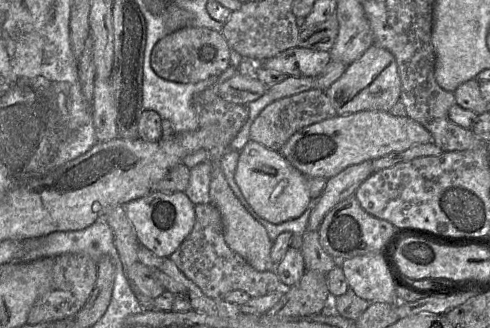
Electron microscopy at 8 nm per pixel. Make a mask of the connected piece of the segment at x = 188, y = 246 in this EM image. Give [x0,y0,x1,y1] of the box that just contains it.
[169,203,283,299]

